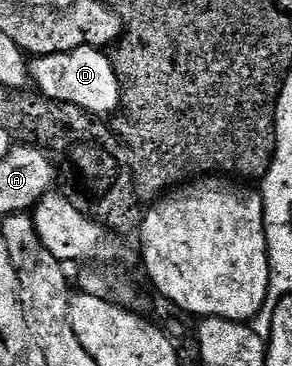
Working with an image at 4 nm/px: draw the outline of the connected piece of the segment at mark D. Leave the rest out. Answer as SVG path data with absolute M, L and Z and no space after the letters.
M85 46L68 54L37 56L29 64L29 76L33 84L38 85L39 94L43 98L53 99L54 102L67 101L70 105L81 107L92 117L108 117L121 110L122 100L120 77L116 73L113 60L104 55L103 50Z

